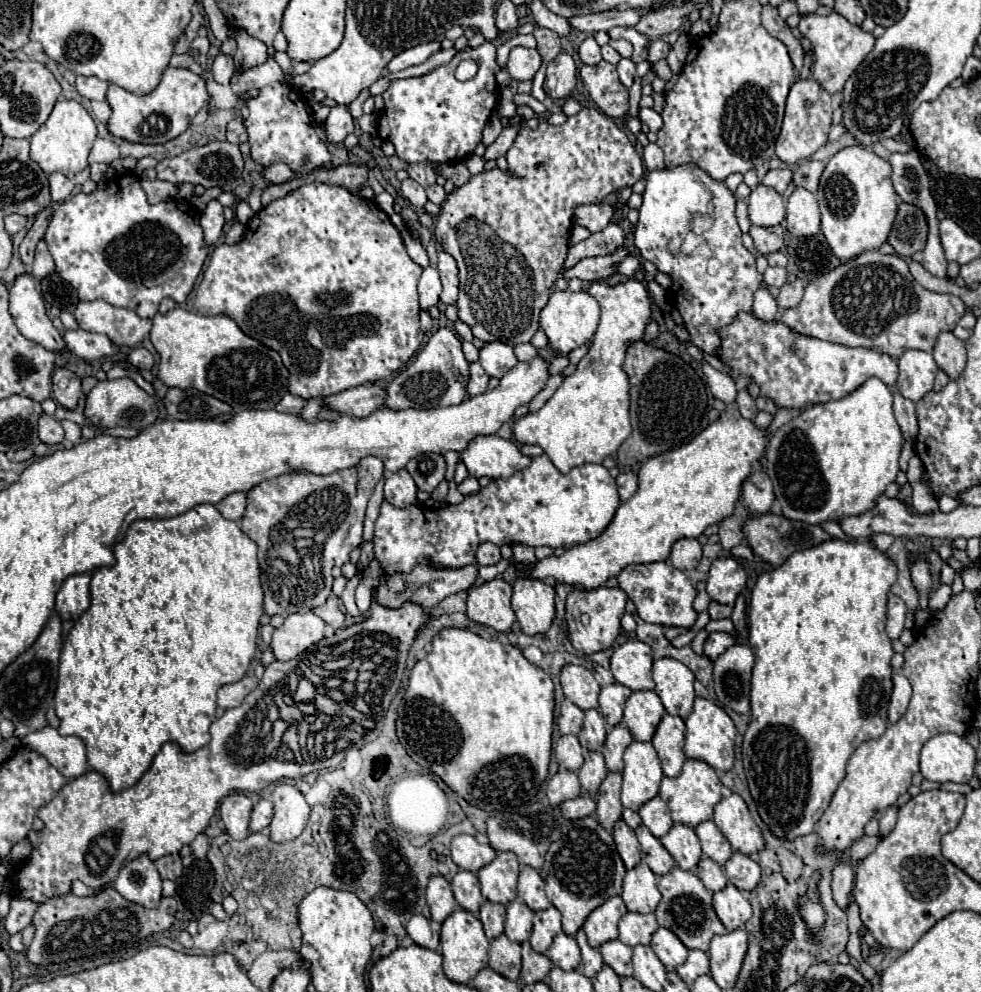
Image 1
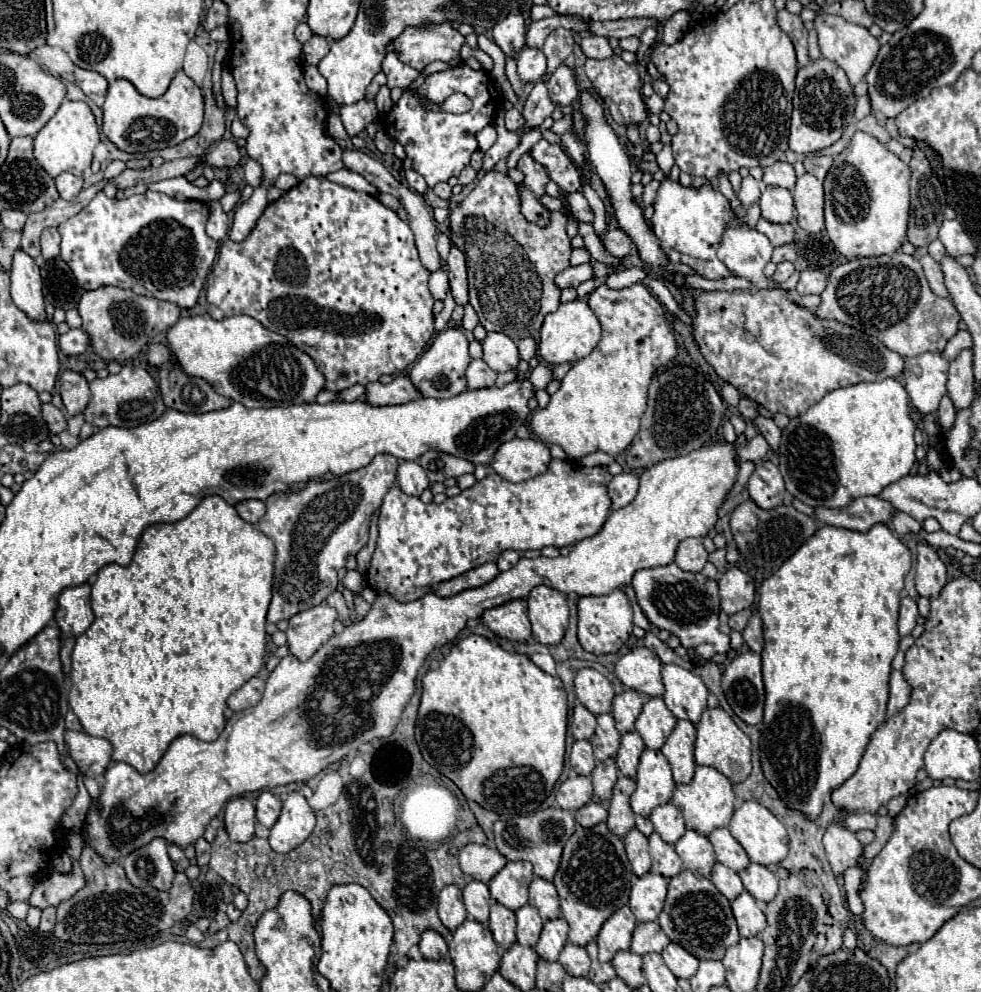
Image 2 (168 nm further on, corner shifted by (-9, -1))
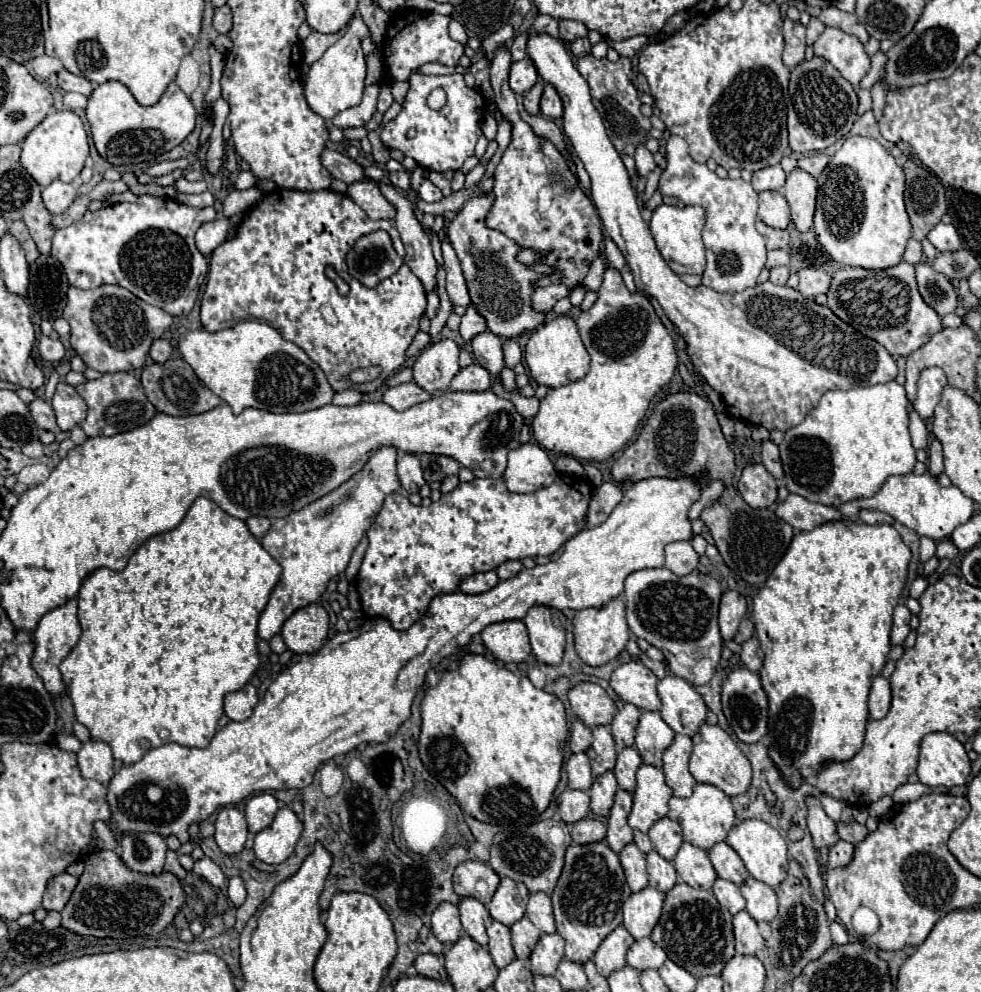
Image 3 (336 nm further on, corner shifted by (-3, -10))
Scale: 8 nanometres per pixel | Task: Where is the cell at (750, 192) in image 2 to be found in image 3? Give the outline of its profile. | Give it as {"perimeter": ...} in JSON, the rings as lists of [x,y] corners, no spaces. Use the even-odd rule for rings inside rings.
{"perimeter":[[[671,136],[665,146],[667,154],[667,166],[659,178],[659,192],[663,196],[673,196],[681,200],[687,206],[703,206],[705,208],[705,228],[703,228],[703,244],[705,244],[705,258],[707,266],[703,272],[703,284],[717,290],[717,292],[743,292],[745,288],[753,288],[757,284],[757,276],[765,266],[765,240],[755,230],[757,220],[757,192],[753,186],[745,180],[731,180],[731,178],[719,178],[715,172],[711,172],[705,164],[695,162],[689,152],[687,144],[681,136]]]}

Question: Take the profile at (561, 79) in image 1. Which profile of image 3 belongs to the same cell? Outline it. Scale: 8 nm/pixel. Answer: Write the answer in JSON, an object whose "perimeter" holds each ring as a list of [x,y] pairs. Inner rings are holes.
{"perimeter":[[[551,84],[545,86],[543,96],[541,96],[541,116],[547,116],[551,120],[559,120],[563,116],[561,98],[559,98],[557,90]]]}

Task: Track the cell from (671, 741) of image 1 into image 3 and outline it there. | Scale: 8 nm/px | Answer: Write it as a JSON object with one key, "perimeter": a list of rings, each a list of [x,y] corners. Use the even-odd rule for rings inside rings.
{"perimeter":[[[677,734],[673,744],[665,750],[663,754],[663,772],[665,772],[665,782],[673,790],[675,796],[687,798],[693,794],[695,788],[695,778],[689,772],[689,756],[693,750],[693,742],[689,736]]]}

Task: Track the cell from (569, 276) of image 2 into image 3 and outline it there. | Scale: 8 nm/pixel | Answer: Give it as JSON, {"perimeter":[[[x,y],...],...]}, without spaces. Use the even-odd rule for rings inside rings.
{"perimeter":[[[561,282],[549,284],[545,288],[535,288],[531,296],[531,308],[535,312],[549,312],[557,300],[567,298],[567,296],[569,296],[569,288]]]}

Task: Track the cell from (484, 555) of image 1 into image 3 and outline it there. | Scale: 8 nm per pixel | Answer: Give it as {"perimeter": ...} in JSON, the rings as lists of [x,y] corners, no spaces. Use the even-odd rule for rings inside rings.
{"perimeter":[[[511,560],[511,562],[503,562],[503,564],[497,568],[497,574],[499,574],[501,580],[507,580],[507,578],[517,576],[521,570],[523,570],[523,564],[521,564],[519,560]]]}

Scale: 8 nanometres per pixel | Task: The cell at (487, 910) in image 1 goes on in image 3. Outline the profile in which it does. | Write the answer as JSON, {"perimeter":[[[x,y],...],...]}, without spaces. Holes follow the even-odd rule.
{"perimeter":[[[491,922],[487,926],[487,934],[489,934],[489,944],[487,946],[489,946],[489,954],[495,960],[495,966],[505,968],[507,964],[511,964],[515,960],[509,928],[501,922]]]}

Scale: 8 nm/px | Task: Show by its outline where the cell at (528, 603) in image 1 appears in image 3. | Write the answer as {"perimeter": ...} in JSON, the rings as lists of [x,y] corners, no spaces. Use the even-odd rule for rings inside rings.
{"perimeter":[[[533,606],[523,618],[533,654],[539,662],[557,666],[565,650],[565,616],[549,606]]]}

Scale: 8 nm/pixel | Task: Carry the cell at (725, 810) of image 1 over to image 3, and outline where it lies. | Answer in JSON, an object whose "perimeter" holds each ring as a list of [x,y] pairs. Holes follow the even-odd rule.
{"perimeter":[[[743,820],[731,828],[725,842],[741,856],[745,868],[749,870],[749,874],[755,880],[761,880],[771,888],[779,886],[785,880],[785,876],[787,876],[787,848],[785,848],[785,840],[779,834],[779,830],[773,828],[771,824],[767,824],[763,820]]]}

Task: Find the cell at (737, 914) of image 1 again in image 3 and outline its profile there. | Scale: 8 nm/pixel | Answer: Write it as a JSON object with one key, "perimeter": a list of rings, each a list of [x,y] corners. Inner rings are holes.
{"perimeter":[[[741,910],[739,914],[733,916],[733,930],[735,930],[735,948],[737,948],[737,954],[753,956],[759,950],[763,950],[765,942],[763,942],[761,934],[759,934],[757,922],[745,910]]]}

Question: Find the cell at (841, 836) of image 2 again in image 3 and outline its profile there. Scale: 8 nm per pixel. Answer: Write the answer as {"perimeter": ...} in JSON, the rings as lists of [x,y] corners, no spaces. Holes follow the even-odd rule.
{"perimeter":[[[807,794],[803,800],[807,806],[807,826],[809,826],[809,832],[813,836],[815,846],[829,848],[835,842],[839,842],[839,836],[835,832],[835,822],[823,812],[821,802],[811,794]]]}

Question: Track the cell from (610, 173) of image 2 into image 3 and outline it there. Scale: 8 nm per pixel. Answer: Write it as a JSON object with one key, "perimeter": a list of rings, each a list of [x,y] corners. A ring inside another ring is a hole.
{"perimeter":[[[531,32],[527,38],[527,54],[533,60],[539,78],[551,84],[563,102],[563,132],[569,138],[571,146],[575,148],[577,156],[581,158],[585,170],[591,176],[591,196],[593,204],[601,216],[601,222],[607,234],[623,252],[639,290],[649,296],[655,296],[665,310],[667,318],[679,328],[681,336],[687,342],[687,354],[695,366],[695,372],[703,376],[703,380],[723,396],[727,410],[733,418],[745,420],[755,426],[763,426],[767,430],[781,430],[787,432],[789,428],[797,426],[815,406],[817,400],[827,390],[849,390],[857,386],[869,386],[879,382],[891,382],[897,376],[897,364],[891,354],[875,340],[863,336],[853,326],[843,322],[839,316],[831,312],[829,306],[817,304],[811,298],[801,296],[801,292],[789,286],[777,286],[773,282],[763,282],[753,288],[735,294],[715,292],[707,286],[691,288],[687,286],[663,260],[661,252],[655,246],[655,240],[649,232],[649,224],[641,218],[639,204],[635,190],[631,186],[629,174],[621,162],[619,152],[613,148],[611,140],[605,134],[603,122],[599,112],[595,110],[589,94],[587,80],[577,72],[565,44],[557,38]]]}

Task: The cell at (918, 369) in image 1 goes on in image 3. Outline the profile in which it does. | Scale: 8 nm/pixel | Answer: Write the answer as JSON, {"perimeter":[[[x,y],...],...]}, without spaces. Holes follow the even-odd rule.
{"perimeter":[[[927,368],[921,372],[917,382],[917,400],[913,406],[923,420],[929,420],[933,416],[933,410],[941,400],[941,392],[945,386],[947,376],[941,368]]]}

